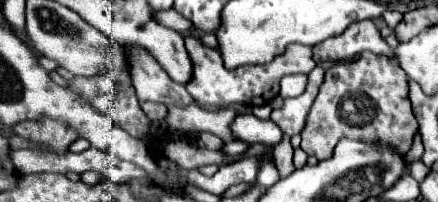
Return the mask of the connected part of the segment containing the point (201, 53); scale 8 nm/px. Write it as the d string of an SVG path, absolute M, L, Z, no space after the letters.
M185 38L185 46L193 60L193 78L187 90L201 104L231 104L231 102L241 102L247 106L269 104L273 98L279 96L279 80L283 76L309 74L309 70L315 68L309 46L289 46L289 50L281 54L281 58L275 58L265 66L239 66L235 70L225 70L219 50L205 48L197 38Z

